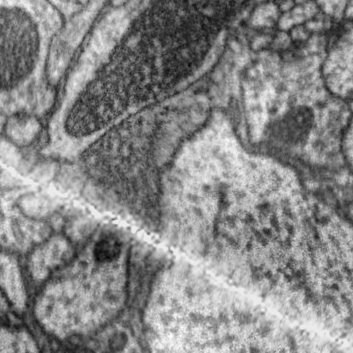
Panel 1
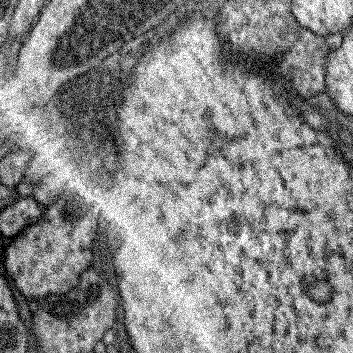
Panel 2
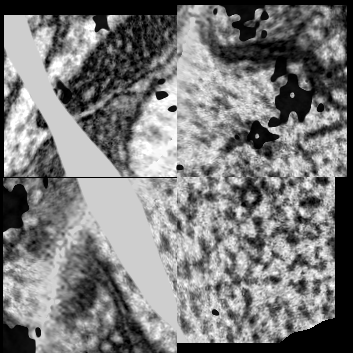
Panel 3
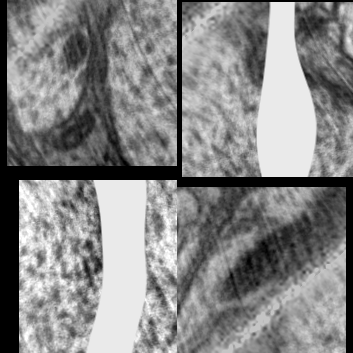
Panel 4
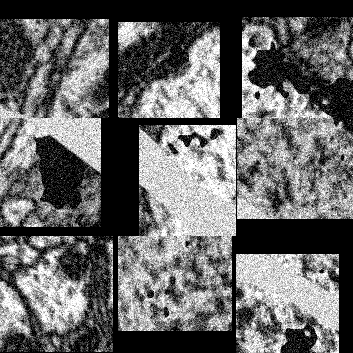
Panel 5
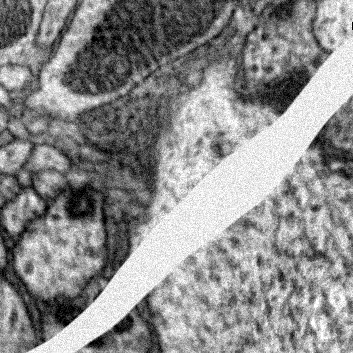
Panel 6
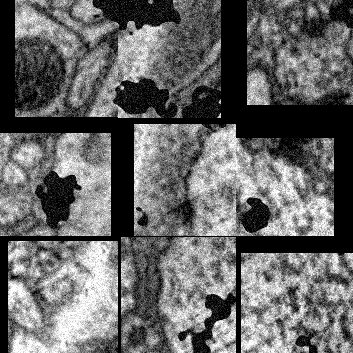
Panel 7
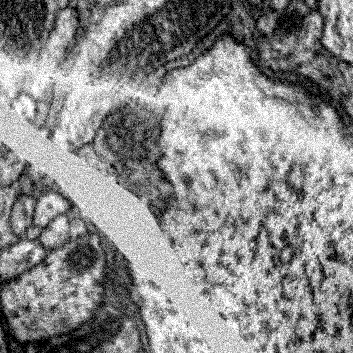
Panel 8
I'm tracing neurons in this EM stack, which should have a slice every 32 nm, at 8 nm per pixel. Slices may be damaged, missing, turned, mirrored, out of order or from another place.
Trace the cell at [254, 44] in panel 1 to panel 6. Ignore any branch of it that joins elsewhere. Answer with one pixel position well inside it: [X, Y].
[264, 1]

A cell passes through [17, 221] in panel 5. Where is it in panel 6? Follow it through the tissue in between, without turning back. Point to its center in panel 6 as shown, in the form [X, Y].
[48, 157]

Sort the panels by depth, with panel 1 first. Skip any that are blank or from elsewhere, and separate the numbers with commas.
1, 6, 7, 2, 3, 8, 4, 5

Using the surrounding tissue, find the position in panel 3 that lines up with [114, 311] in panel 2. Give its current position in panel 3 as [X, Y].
[116, 308]

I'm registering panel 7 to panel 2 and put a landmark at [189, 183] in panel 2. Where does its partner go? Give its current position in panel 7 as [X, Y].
[246, 259]

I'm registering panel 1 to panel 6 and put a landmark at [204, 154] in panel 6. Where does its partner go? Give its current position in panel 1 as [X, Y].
[210, 202]

